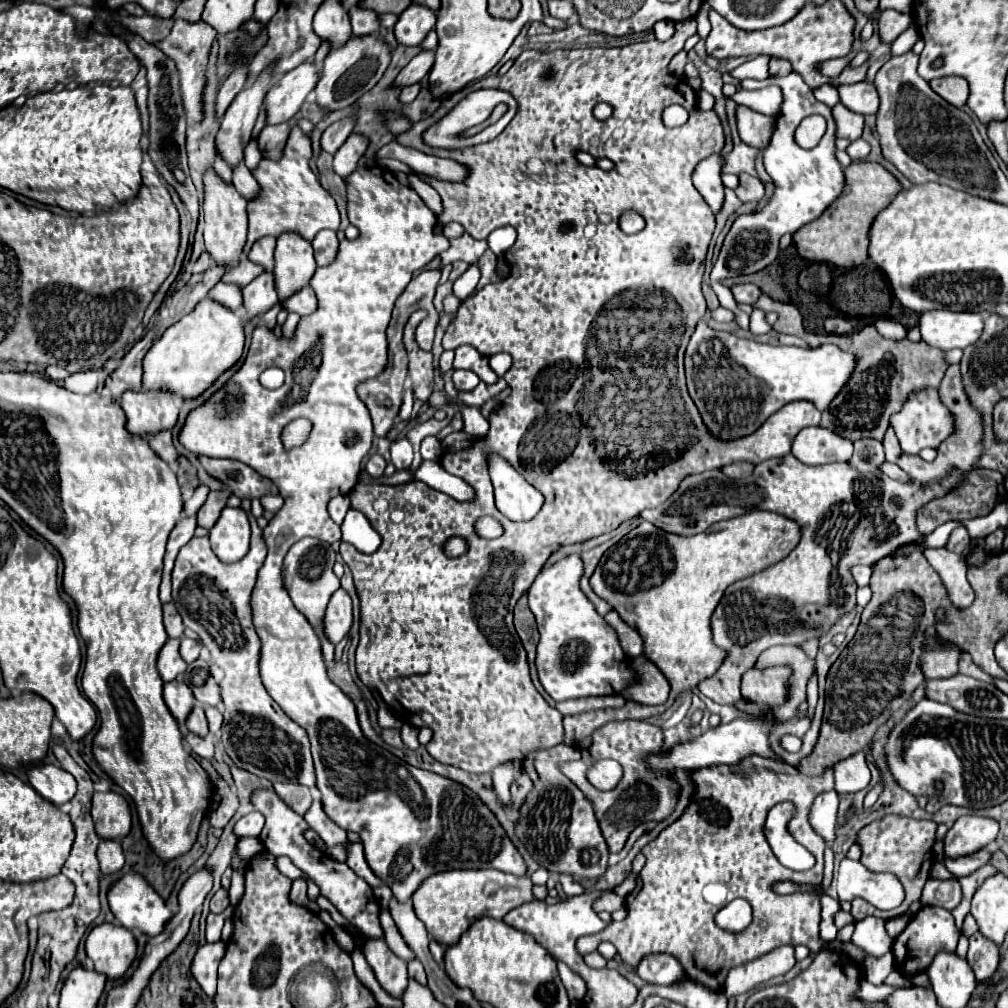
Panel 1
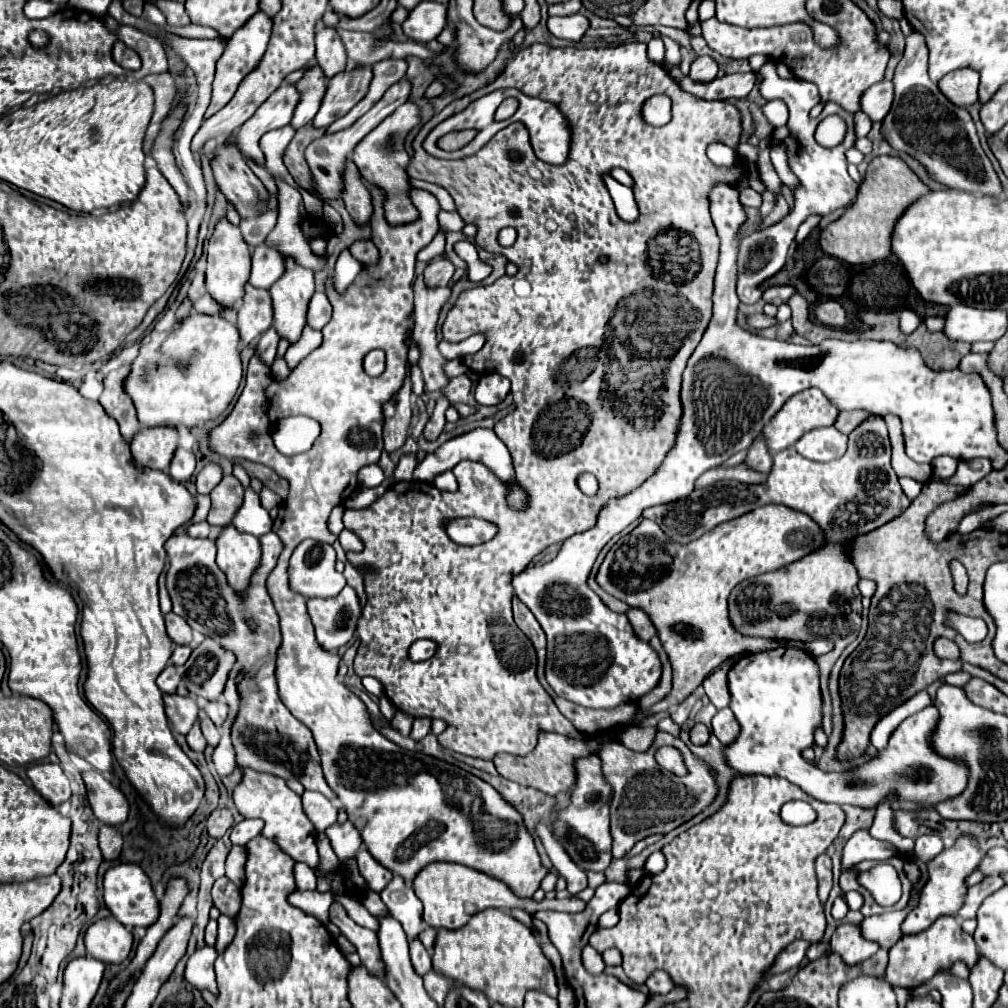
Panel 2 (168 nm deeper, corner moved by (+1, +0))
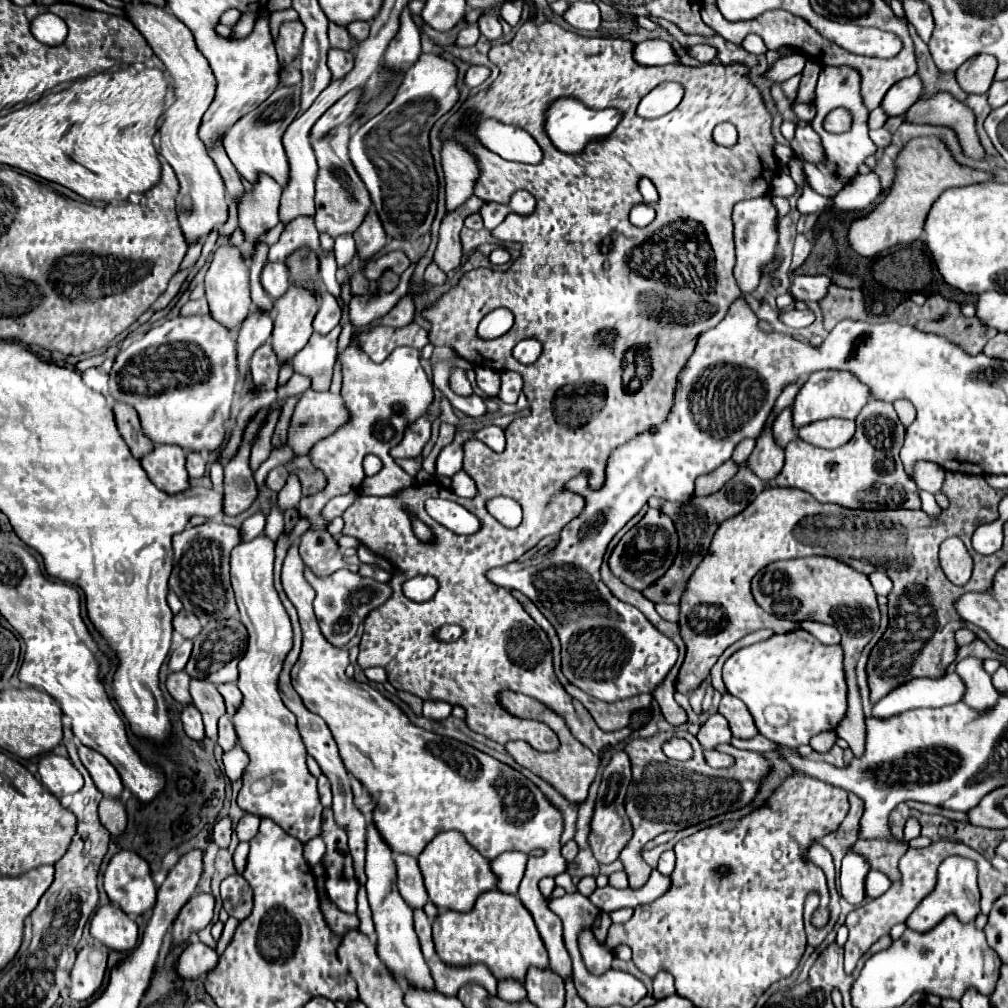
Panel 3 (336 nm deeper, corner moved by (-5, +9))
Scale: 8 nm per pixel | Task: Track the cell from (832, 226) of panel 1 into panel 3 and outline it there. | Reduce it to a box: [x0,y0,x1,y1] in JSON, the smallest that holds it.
[848,137,990,257]

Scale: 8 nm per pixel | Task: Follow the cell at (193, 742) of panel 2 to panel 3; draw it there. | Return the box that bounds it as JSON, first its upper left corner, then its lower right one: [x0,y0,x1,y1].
[190,679,226,739]

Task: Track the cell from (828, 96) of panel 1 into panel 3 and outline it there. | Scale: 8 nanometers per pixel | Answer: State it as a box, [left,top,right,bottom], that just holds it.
[790,123,824,161]

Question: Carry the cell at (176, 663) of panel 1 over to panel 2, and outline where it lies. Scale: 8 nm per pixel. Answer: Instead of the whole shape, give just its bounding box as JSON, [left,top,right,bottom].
[156,664,180,694]

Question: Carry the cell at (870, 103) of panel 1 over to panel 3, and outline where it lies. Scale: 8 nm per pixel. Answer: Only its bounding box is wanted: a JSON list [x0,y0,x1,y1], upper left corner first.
[880,75,924,115]

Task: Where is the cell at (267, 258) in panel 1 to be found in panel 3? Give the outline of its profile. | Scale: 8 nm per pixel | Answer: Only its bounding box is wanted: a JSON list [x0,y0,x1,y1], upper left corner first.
[260,263,288,299]

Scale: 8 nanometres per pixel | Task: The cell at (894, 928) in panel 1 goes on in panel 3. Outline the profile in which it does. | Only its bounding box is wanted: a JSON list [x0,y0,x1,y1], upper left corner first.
[906,857,980,931]

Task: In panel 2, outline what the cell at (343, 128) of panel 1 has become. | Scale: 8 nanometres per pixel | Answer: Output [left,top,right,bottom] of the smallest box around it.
[326,58,408,132]

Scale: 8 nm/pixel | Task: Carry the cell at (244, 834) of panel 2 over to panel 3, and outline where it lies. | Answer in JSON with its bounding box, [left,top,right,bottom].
[236,813,260,841]

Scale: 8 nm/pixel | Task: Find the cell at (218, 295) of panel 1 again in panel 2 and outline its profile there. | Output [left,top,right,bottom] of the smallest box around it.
[192,294,218,314]

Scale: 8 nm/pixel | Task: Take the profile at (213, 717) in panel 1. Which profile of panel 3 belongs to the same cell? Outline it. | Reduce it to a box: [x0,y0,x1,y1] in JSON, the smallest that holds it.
[218,683,242,717]

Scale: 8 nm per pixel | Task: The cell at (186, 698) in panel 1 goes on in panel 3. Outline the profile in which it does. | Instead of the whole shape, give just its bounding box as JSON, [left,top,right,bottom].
[182,705,204,739]

